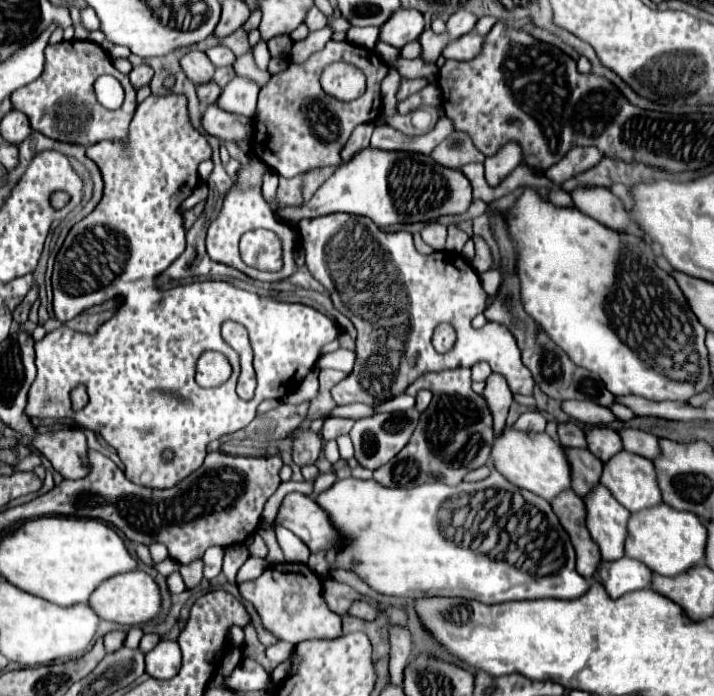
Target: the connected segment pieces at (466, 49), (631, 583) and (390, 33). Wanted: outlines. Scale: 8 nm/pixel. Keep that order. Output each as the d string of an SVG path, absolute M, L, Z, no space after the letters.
M476 31L462 35L456 41L450 41L450 45L446 45L446 49L442 51L444 59L462 59L462 61L470 61L474 59L480 49L482 49L484 37L480 37Z
M620 557L618 561L602 561L598 573L594 573L594 581L602 583L612 599L618 599L624 593L650 587L652 571L636 559Z
M398 9L398 13L394 13L394 17L390 17L390 21L380 27L380 41L400 49L410 41L416 41L422 31L422 13L418 13L416 9Z

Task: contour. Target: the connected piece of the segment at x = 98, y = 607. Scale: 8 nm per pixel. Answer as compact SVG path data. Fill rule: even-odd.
M132 569L130 573L120 573L120 575L114 575L114 577L108 577L106 581L102 581L102 585L98 585L98 589L94 589L94 593L90 595L88 605L104 621L136 627L136 625L146 623L158 615L160 589L148 573L144 573L140 569Z

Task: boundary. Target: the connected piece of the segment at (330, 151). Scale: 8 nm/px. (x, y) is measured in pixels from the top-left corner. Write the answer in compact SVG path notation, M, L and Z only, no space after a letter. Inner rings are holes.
M328 41L326 47L314 53L304 65L294 65L278 75L272 75L270 83L260 89L258 109L256 109L256 125L258 131L252 139L252 149L258 159L262 159L270 169L278 175L290 179L312 169L322 169L330 165L340 165L340 149L346 145L350 133L360 123L376 121L382 113L382 97L380 83L388 75L390 67L382 61L382 57L366 47L348 45L348 41L336 43ZM346 61L360 67L368 77L366 93L356 101L338 101L326 95L320 87L320 73L326 65ZM264 131L268 131L268 139L264 141ZM260 133L260 135L258 135Z

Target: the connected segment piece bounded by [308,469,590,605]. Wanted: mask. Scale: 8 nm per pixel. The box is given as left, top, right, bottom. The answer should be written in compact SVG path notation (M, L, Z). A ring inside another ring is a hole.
M494 469L484 481L460 483L456 487L448 487L436 481L410 489L398 489L384 487L374 479L340 479L330 489L322 491L316 497L316 503L322 505L326 513L330 513L330 521L334 521L334 525L338 525L338 529L342 529L342 533L354 541L354 545L350 545L350 549L338 557L338 565L330 565L322 553L312 553L308 567L320 577L328 577L332 569L346 569L356 573L376 593L406 599L462 597L494 605L546 597L576 599L584 595L590 587L590 581L576 573L572 543L550 505L546 501L540 505L536 495L526 501L542 511L542 525L538 529L526 529L526 533L518 537L518 541L508 549L508 555L502 559L488 559L488 555L458 547L440 533L438 511L446 499L464 491L470 493L490 487L511 493L518 491ZM354 559L358 565L350 565Z

